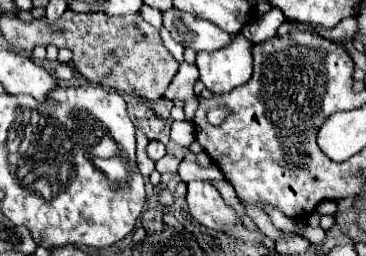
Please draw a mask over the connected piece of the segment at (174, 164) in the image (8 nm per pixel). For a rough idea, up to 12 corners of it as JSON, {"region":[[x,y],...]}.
{"region":[[165,155],[155,162],[160,173],[175,173],[181,160]]}

